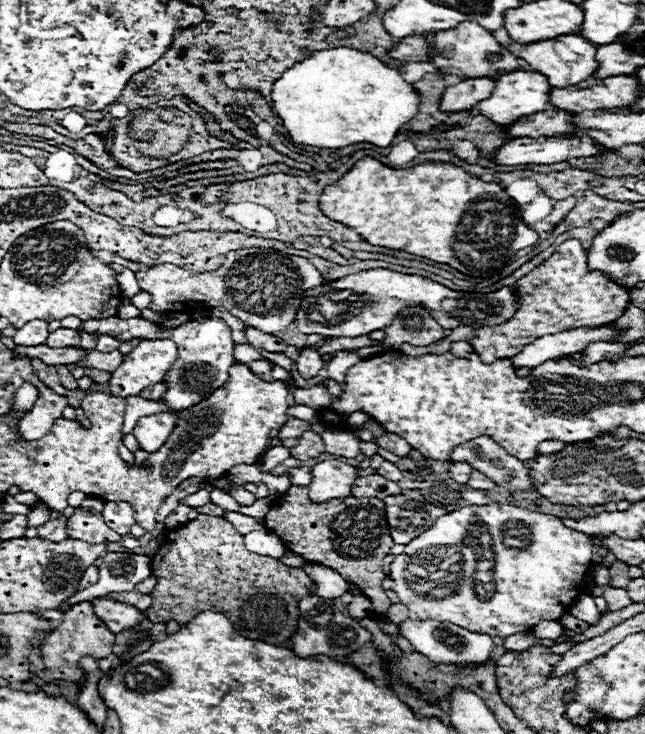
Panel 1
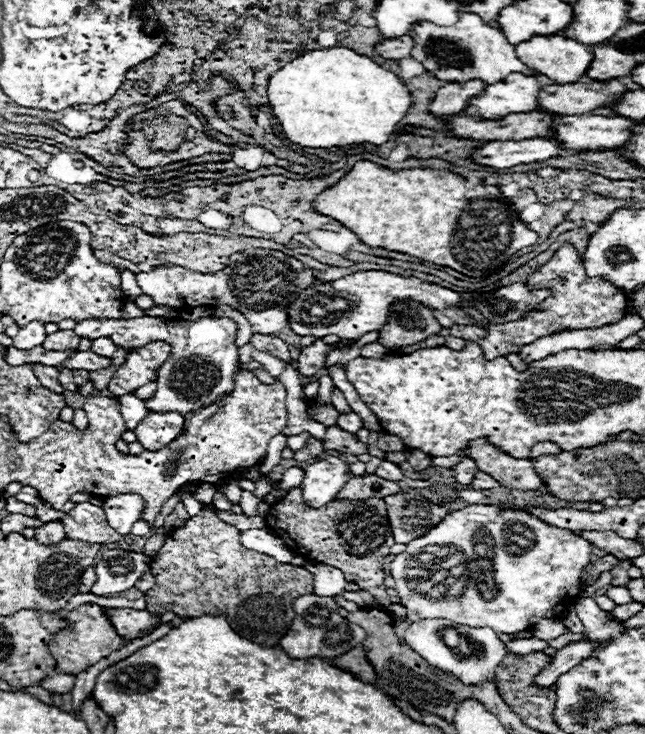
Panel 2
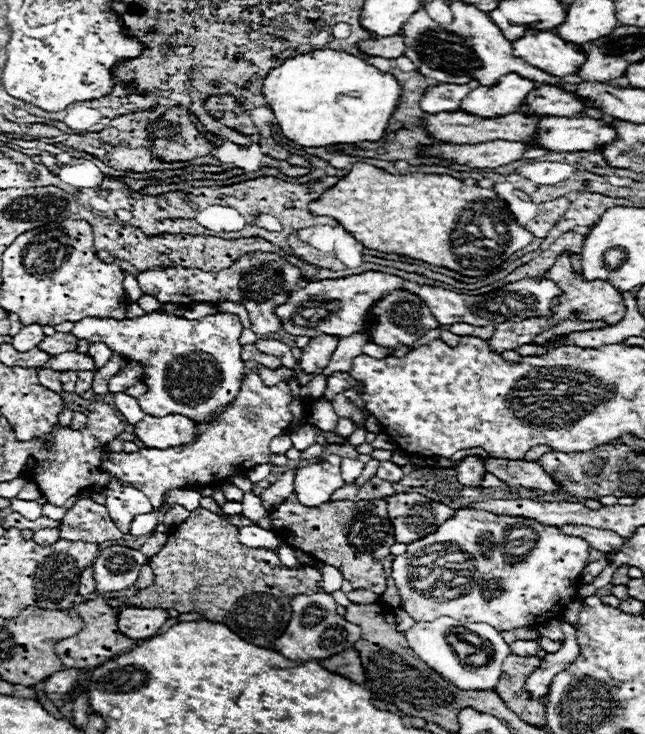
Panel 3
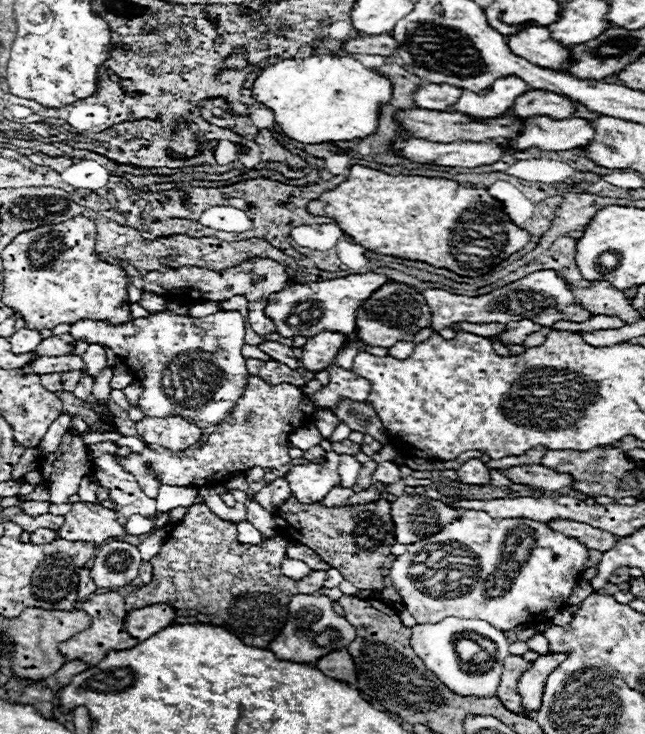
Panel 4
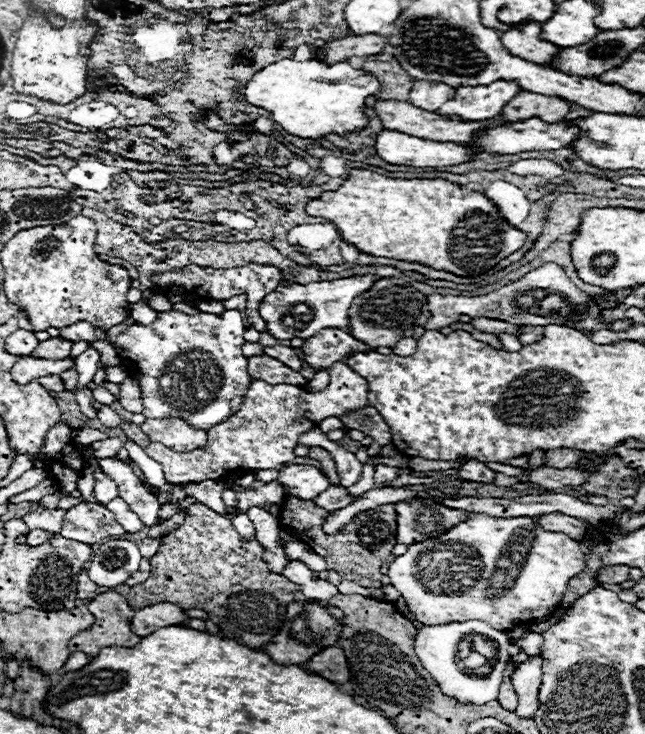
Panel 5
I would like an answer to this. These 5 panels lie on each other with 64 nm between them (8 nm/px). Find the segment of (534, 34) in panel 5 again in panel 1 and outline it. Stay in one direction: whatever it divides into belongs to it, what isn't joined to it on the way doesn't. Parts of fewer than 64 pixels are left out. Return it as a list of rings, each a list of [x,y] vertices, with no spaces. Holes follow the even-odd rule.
[[[578,34],[538,40],[530,44],[522,44],[518,48],[518,58],[526,60],[530,70],[544,74],[550,80],[550,86],[572,86],[576,82],[582,82],[584,78],[590,78],[596,70],[594,54],[596,54],[596,46],[584,42],[584,38],[578,38]]]

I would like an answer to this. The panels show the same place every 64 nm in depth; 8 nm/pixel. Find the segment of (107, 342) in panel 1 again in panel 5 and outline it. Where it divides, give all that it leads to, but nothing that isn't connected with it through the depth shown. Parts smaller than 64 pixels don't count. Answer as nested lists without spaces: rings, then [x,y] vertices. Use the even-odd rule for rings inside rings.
[[[88,348],[86,352],[82,352],[80,356],[76,356],[76,360],[74,360],[74,370],[78,372],[78,388],[74,388],[72,390],[72,394],[76,394],[80,388],[84,388],[92,378],[94,378],[94,374],[98,372],[98,368],[96,368],[96,364],[100,362],[100,354],[94,350],[94,348]]]

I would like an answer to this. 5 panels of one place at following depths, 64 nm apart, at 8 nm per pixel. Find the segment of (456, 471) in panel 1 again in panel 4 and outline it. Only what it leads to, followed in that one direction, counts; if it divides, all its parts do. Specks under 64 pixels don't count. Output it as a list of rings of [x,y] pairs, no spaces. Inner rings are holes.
[[[472,458],[458,470],[458,480],[464,484],[488,484],[490,468],[482,460]]]

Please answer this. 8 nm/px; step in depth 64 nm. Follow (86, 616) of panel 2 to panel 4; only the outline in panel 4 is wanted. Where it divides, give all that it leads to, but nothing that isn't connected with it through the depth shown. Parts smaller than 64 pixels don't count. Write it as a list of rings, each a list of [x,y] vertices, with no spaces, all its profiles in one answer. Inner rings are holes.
[[[106,592],[106,594],[96,594],[92,600],[82,602],[80,608],[84,612],[90,614],[92,624],[88,630],[72,636],[70,640],[66,640],[64,644],[60,644],[60,652],[66,654],[66,660],[74,660],[80,658],[84,660],[88,666],[96,666],[96,662],[100,662],[100,658],[104,658],[104,654],[108,650],[122,650],[122,648],[132,648],[138,644],[136,638],[132,638],[126,630],[124,630],[124,618],[126,618],[126,606],[124,606],[124,598],[118,592]]]

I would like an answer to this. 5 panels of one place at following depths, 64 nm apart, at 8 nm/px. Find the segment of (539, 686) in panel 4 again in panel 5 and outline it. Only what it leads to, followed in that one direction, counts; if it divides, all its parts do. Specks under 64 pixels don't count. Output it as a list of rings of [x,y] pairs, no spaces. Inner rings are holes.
[[[532,656],[526,662],[520,662],[514,676],[512,686],[518,694],[516,716],[532,718],[538,710],[538,686],[542,682],[542,658]]]

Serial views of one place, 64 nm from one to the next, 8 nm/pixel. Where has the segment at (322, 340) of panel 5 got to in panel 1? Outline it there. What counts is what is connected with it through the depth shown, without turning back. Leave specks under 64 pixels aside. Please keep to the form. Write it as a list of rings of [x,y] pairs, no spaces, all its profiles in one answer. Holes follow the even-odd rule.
[[[304,348],[296,360],[296,370],[302,378],[314,378],[324,368],[324,360],[318,354],[318,348]]]

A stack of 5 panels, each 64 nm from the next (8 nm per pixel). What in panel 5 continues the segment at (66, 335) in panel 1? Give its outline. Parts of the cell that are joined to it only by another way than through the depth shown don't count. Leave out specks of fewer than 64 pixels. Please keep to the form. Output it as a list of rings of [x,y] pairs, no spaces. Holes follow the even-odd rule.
[[[50,338],[50,340],[40,342],[30,356],[48,358],[48,360],[64,360],[64,358],[70,358],[70,348],[72,348],[72,342],[64,338]]]

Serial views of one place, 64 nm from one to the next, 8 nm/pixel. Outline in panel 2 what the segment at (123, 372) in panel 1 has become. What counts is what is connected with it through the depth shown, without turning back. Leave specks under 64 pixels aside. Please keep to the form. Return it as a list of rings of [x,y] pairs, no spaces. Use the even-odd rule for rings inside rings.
[[[152,342],[152,346],[144,346],[140,352],[128,354],[122,368],[114,374],[108,384],[108,390],[116,396],[128,394],[142,384],[154,380],[154,372],[170,354],[170,346],[164,342]]]

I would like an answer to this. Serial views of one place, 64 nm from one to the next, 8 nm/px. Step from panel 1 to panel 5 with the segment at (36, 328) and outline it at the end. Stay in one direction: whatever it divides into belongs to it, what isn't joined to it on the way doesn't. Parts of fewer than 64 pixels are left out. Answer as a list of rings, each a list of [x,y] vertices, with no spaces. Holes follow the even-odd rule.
[[[16,330],[6,338],[6,352],[12,356],[30,356],[32,350],[38,346],[38,340],[34,338],[34,332],[28,330]]]

